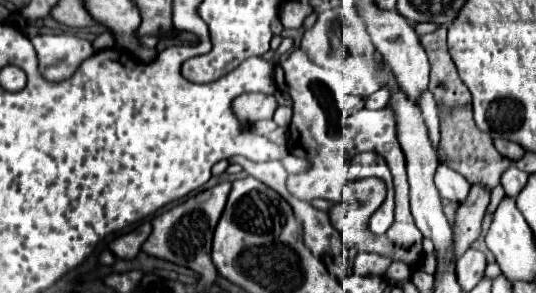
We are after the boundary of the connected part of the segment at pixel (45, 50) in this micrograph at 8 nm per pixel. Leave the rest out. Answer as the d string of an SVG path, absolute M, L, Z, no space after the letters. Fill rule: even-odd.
M43 34L31 38L31 42L39 56L41 74L49 80L69 78L77 70L77 66L95 52L91 42L77 38L73 34Z

